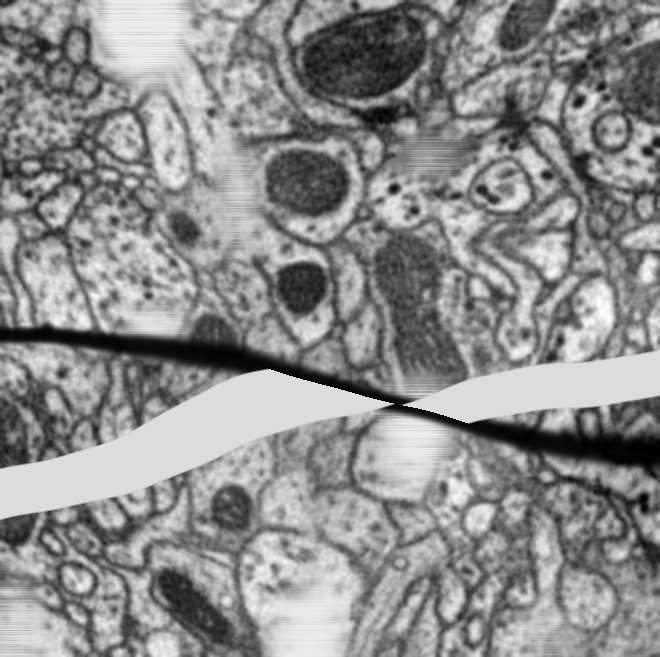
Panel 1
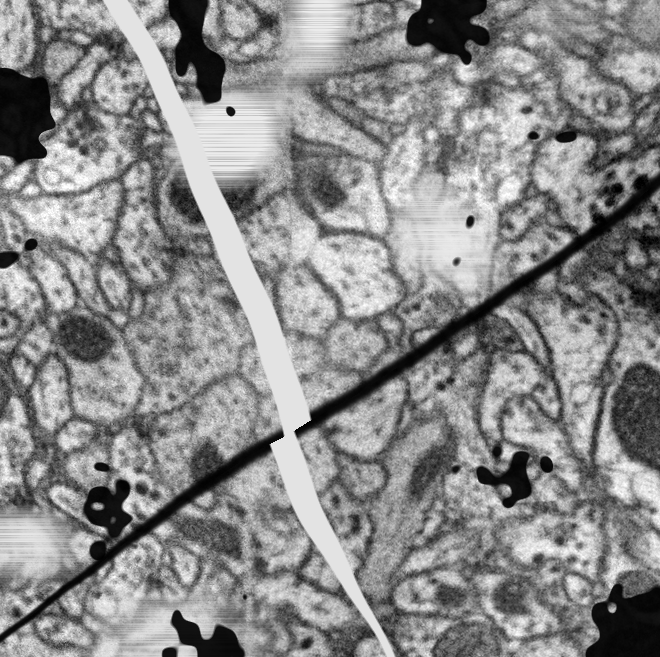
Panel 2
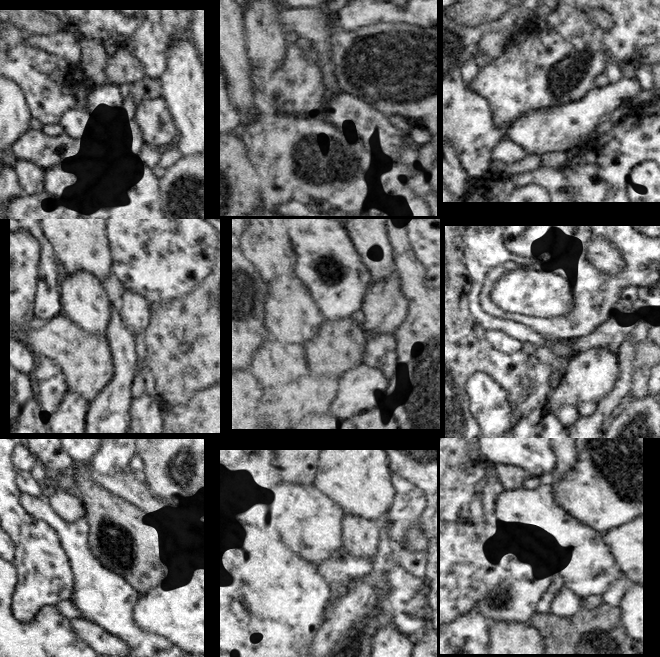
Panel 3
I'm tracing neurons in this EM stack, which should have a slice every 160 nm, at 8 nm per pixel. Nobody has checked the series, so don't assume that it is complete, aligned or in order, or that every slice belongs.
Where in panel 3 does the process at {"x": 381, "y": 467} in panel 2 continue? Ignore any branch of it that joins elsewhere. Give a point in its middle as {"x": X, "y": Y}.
{"x": 361, "y": 535}

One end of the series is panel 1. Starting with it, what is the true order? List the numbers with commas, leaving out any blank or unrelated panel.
1, 3, 2

